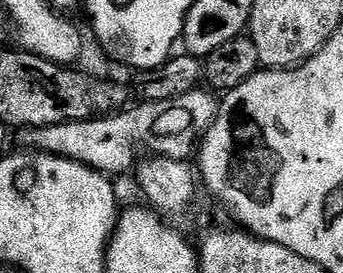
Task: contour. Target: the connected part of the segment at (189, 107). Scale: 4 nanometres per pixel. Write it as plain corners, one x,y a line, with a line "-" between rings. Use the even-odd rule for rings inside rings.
197,90
169,100
140,102
137,108
131,108
91,120
66,122
45,128
25,128
19,133
20,140
25,149
61,156
85,164
95,172
117,178
123,172
131,173
137,167
140,148
144,154
153,157
164,156
167,160
187,161
188,155
197,151
200,141
216,120
218,100
211,91

